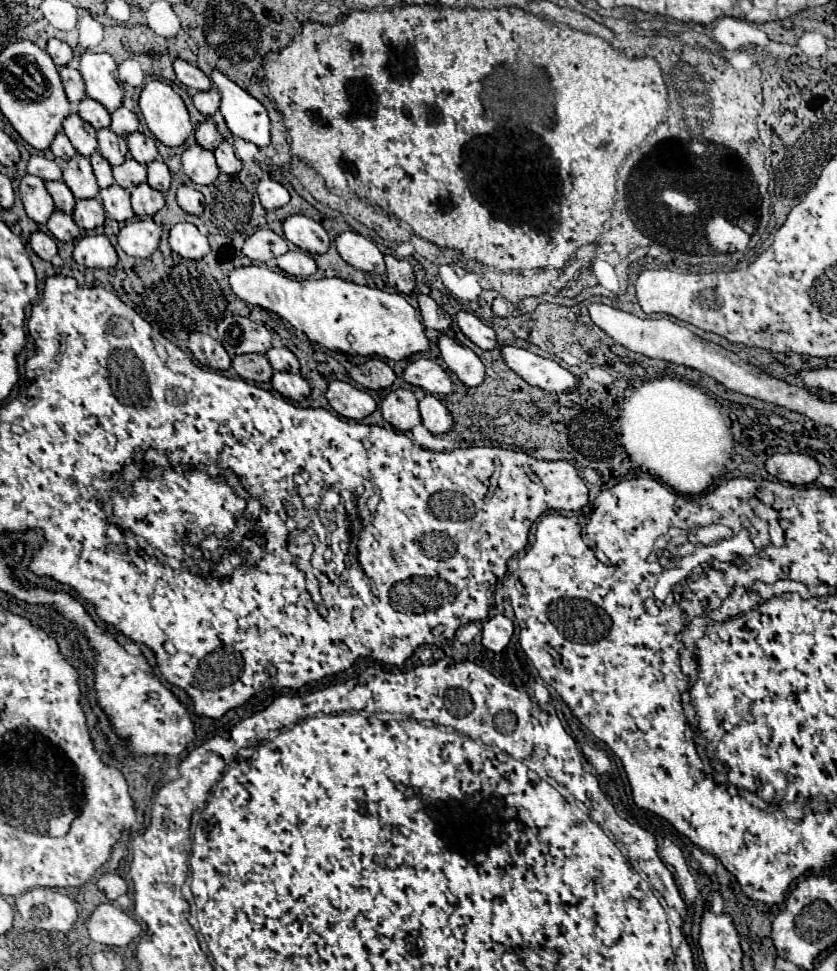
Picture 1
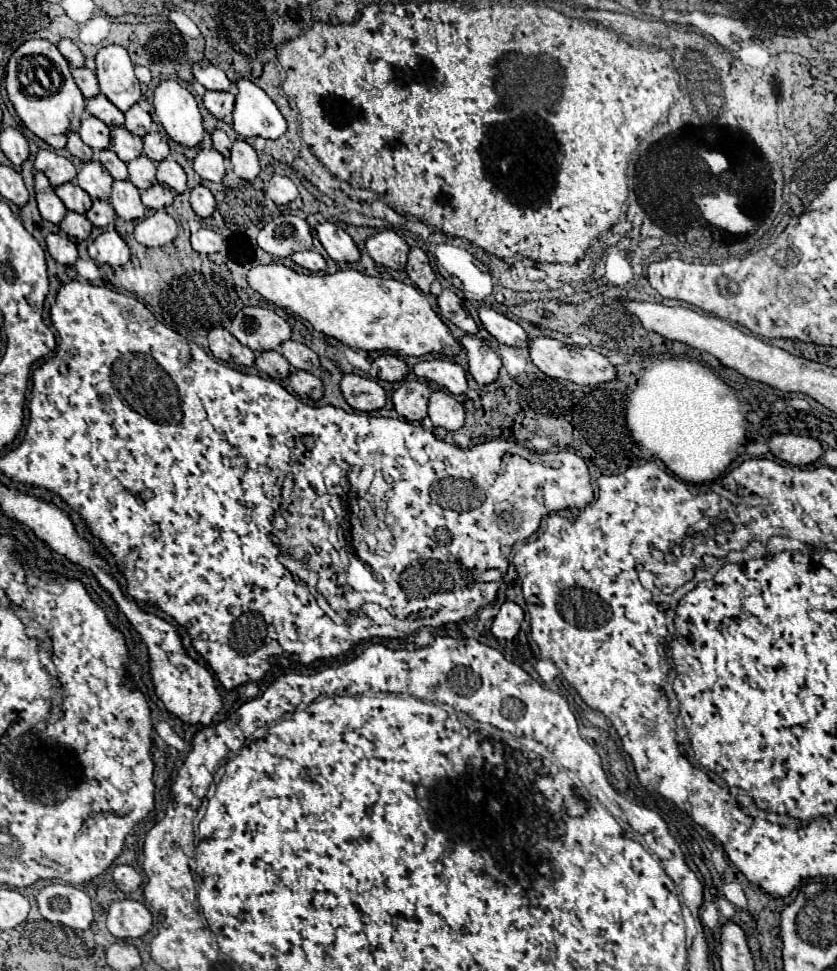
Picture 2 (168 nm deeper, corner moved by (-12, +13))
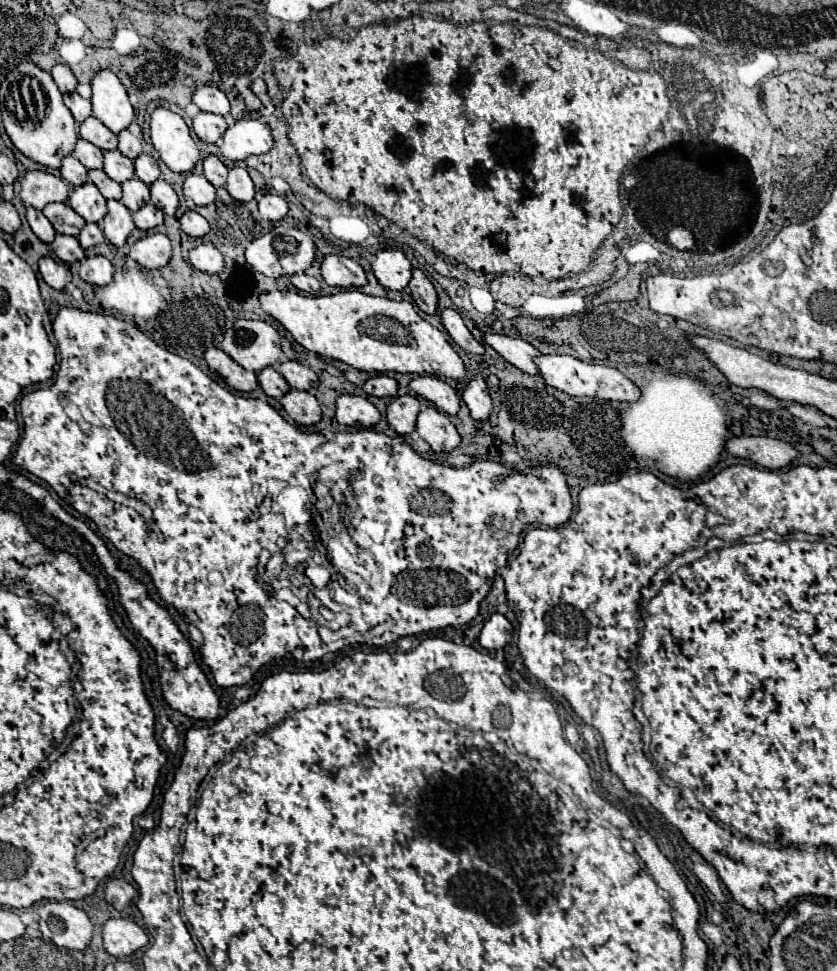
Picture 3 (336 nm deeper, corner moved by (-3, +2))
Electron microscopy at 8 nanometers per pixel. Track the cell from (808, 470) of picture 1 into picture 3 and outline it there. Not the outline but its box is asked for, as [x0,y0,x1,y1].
[727,436,799,470]

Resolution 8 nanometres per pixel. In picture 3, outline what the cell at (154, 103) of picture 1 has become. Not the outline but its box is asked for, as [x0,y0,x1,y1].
[149,106,199,172]

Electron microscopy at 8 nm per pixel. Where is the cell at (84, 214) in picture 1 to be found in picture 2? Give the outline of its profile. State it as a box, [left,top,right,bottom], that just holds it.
[86,201,116,227]

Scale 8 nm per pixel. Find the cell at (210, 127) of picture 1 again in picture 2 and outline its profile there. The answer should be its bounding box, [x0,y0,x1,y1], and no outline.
[212,129,232,159]

